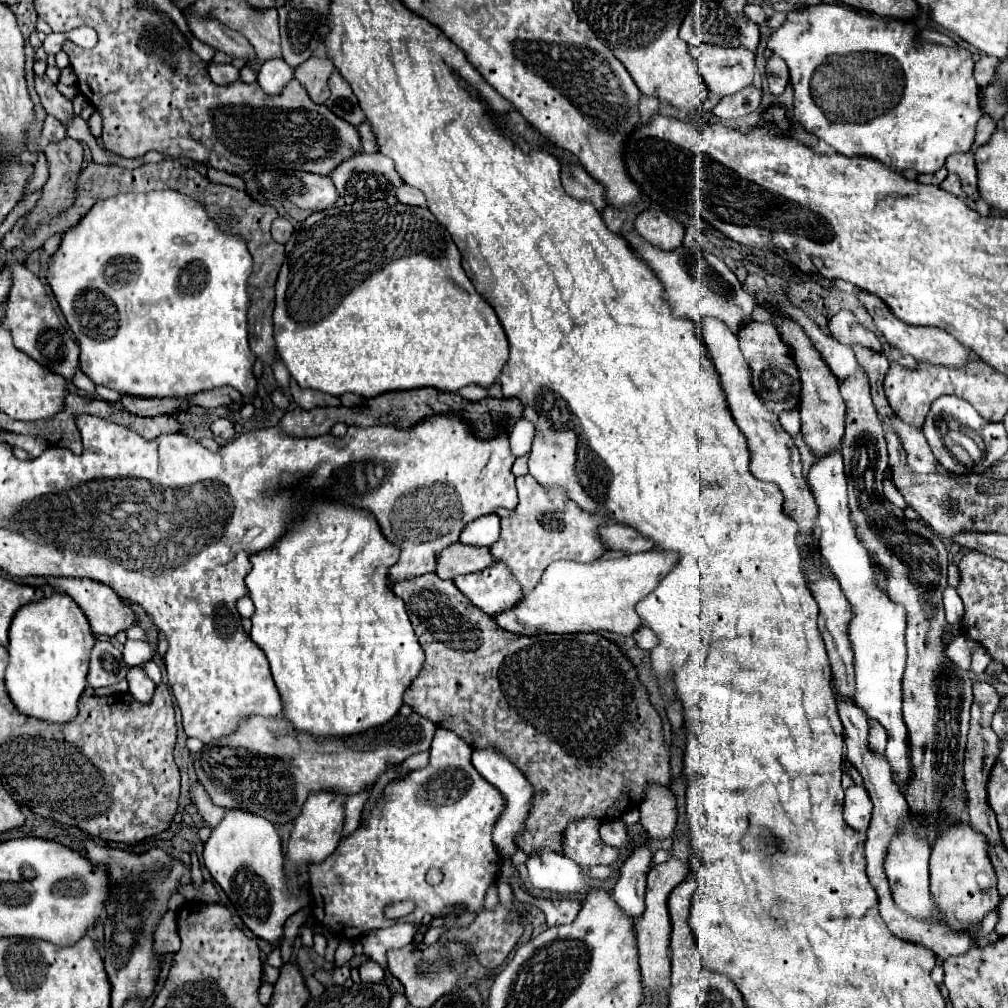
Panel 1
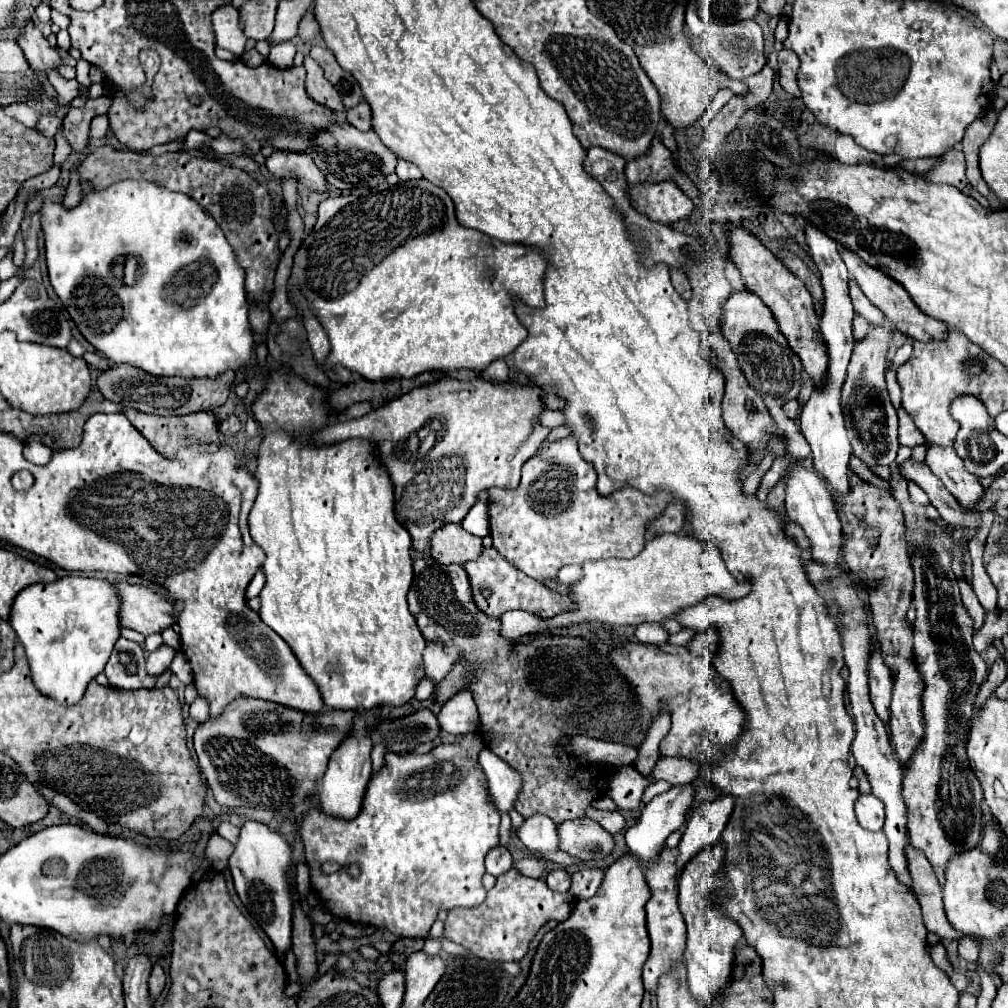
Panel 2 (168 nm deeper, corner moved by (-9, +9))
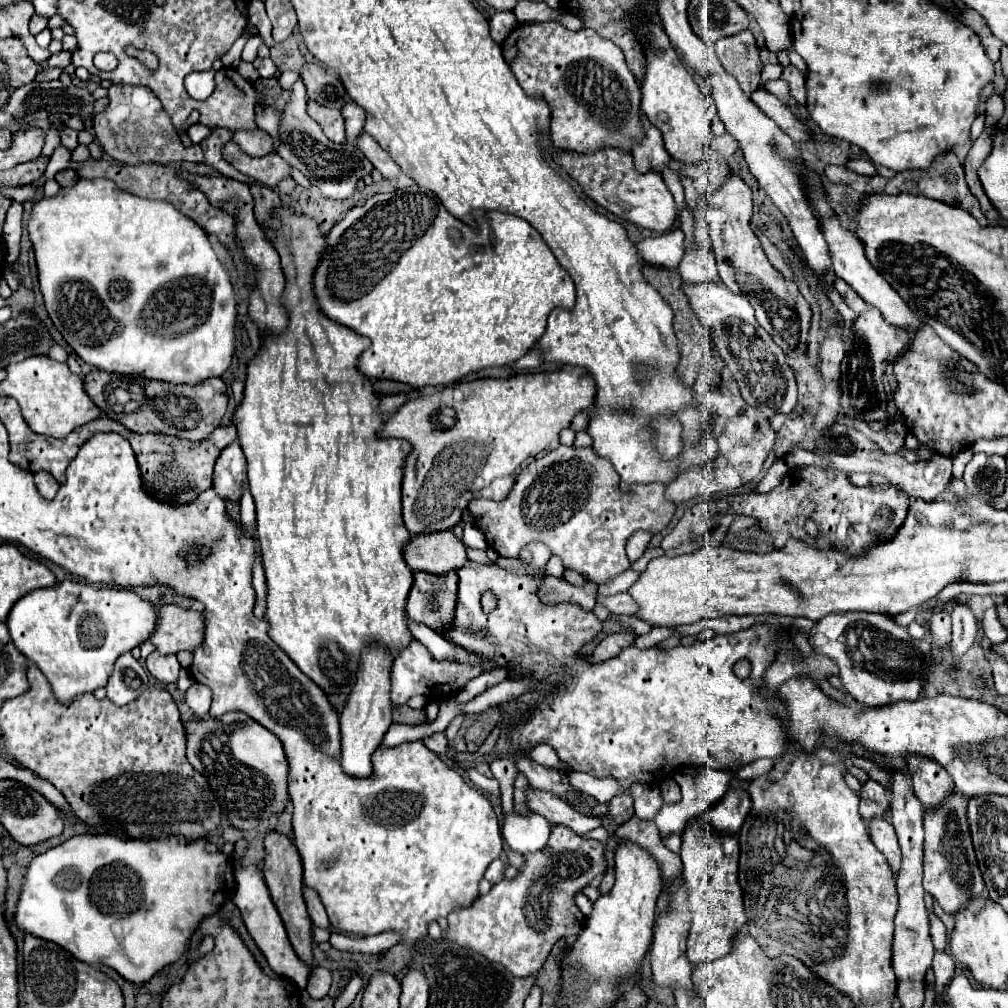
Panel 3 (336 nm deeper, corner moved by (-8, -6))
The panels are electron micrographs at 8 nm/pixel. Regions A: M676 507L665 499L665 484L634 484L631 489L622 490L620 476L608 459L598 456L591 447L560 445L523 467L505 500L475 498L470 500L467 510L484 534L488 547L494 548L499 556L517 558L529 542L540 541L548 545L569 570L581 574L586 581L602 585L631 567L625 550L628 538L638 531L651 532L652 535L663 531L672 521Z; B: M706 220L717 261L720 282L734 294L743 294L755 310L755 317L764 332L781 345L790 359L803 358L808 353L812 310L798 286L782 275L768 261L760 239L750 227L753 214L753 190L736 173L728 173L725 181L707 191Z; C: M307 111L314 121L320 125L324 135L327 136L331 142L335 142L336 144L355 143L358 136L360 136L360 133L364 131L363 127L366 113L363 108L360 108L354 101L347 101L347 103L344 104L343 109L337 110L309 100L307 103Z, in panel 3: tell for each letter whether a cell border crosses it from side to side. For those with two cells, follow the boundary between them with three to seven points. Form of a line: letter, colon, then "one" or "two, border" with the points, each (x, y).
A: one
B: one
C: two, border (341, 110), (344, 126), (347, 142)

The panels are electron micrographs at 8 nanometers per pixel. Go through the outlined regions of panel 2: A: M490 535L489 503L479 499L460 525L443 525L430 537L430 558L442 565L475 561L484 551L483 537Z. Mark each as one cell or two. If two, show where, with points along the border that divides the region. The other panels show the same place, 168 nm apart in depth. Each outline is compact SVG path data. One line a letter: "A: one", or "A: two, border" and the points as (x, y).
A: two, border (460, 523), (463, 528), (482, 538)

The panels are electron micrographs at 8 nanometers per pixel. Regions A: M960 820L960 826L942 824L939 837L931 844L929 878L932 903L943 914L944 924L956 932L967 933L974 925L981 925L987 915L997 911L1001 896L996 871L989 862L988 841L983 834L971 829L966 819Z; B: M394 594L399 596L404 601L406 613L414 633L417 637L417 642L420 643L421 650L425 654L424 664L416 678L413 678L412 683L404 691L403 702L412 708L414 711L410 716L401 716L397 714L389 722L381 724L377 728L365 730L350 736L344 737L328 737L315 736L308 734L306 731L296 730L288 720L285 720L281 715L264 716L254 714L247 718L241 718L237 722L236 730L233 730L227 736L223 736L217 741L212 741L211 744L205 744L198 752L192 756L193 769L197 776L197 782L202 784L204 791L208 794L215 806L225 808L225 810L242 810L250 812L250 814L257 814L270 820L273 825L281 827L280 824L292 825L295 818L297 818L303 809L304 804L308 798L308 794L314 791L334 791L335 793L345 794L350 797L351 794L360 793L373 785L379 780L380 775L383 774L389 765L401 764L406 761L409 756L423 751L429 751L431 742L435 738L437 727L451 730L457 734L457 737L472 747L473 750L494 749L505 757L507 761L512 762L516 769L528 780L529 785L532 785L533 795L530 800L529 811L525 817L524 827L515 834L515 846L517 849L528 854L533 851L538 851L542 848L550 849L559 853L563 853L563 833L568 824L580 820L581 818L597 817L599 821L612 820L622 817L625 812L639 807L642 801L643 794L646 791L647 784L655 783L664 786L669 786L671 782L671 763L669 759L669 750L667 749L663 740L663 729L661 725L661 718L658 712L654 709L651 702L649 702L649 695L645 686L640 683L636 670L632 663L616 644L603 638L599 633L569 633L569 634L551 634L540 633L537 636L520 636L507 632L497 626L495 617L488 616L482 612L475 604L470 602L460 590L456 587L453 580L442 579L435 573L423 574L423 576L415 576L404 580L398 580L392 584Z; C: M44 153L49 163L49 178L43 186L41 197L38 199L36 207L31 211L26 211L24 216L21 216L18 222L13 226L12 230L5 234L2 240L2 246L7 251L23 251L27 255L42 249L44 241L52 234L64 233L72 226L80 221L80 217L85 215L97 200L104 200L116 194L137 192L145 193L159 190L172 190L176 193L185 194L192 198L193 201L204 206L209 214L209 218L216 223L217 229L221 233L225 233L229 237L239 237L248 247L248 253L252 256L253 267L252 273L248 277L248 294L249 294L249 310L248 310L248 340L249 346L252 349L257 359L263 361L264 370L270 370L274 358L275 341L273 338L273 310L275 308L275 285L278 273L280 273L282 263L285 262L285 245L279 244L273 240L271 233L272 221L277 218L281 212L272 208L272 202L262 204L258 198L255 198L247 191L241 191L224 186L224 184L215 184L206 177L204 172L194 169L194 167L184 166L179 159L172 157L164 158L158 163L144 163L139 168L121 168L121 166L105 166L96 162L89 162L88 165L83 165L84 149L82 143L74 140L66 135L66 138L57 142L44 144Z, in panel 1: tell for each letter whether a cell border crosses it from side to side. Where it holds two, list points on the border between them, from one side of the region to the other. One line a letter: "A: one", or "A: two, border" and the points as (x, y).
A: one
B: two, border (414, 713), (426, 717), (436, 727)
C: two, border (84, 166), (77, 176), (69, 206), (29, 231), (25, 227), (26, 216), (31, 211)

